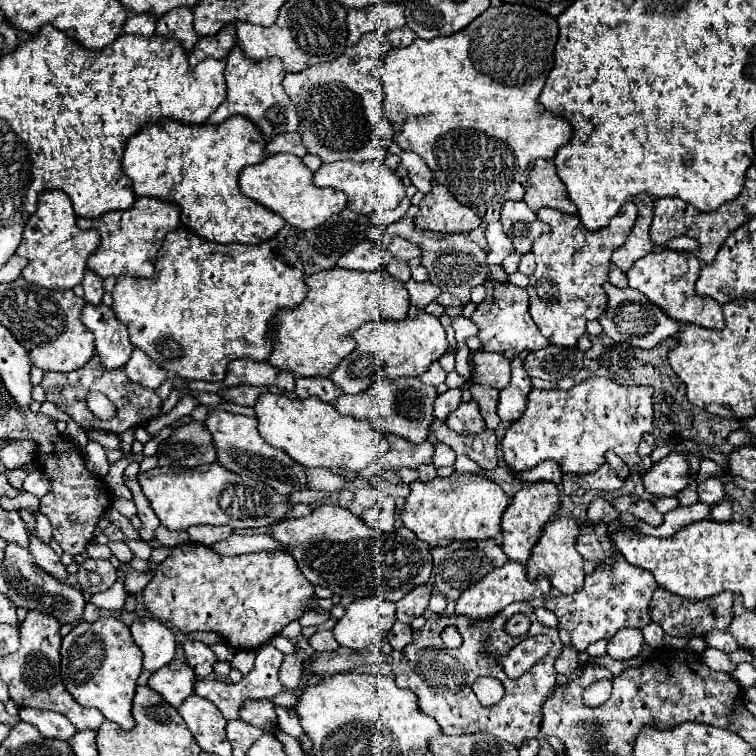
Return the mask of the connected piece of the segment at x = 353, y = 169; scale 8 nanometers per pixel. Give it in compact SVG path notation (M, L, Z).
M342 160L332 164L322 164L314 172L316 186L320 188L334 188L348 196L348 208L356 214L372 214L376 210L390 210L396 208L398 202L406 196L406 186L402 184L402 178L388 166L380 162L354 162L354 160Z

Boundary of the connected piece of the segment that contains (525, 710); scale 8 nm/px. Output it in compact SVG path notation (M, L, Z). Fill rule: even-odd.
M516 602L512 606L506 606L500 614L486 618L486 620L476 620L470 622L464 616L442 616L442 620L426 620L426 624L414 632L412 642L402 650L402 660L400 664L394 668L394 678L396 684L402 688L410 688L416 696L418 696L418 708L432 716L438 726L442 728L444 734L450 736L458 736L458 734L476 734L476 732L490 732L496 738L502 738L506 742L510 742L512 746L520 748L520 744L528 738L538 738L540 734L540 704L542 700L550 694L550 690L556 684L556 670L554 670L554 660L562 650L562 642L558 638L558 630L556 628L548 628L544 624L540 624L532 612L534 608L526 602ZM512 614L526 614L528 618L532 618L532 626L526 632L526 636L536 636L536 634L548 634L552 640L552 648L550 652L540 658L524 676L520 676L518 680L510 680L504 676L504 672L498 666L498 656L506 654L512 646L516 646L524 636L520 638L512 638L504 632L504 624ZM454 624L458 628L458 632L462 634L464 642L460 648L452 650L446 648L440 632L448 626ZM478 676L500 676L502 684L504 684L504 698L486 708L478 702L476 694L472 692L472 682Z

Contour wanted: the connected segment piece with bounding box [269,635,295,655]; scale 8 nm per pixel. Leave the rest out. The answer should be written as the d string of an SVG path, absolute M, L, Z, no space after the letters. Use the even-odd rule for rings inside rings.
M276 635L269 641L273 641L272 644L274 645L274 647L282 651L284 655L289 655L294 653L295 646L291 643L289 639L286 639L281 635Z

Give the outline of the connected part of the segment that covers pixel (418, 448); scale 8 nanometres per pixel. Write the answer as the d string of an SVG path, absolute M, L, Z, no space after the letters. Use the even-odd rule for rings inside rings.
M386 436L390 442L390 450L382 456L382 468L384 470L394 470L400 466L416 468L420 464L432 464L434 456L434 444L432 442L422 442L422 444L412 444L400 436Z

